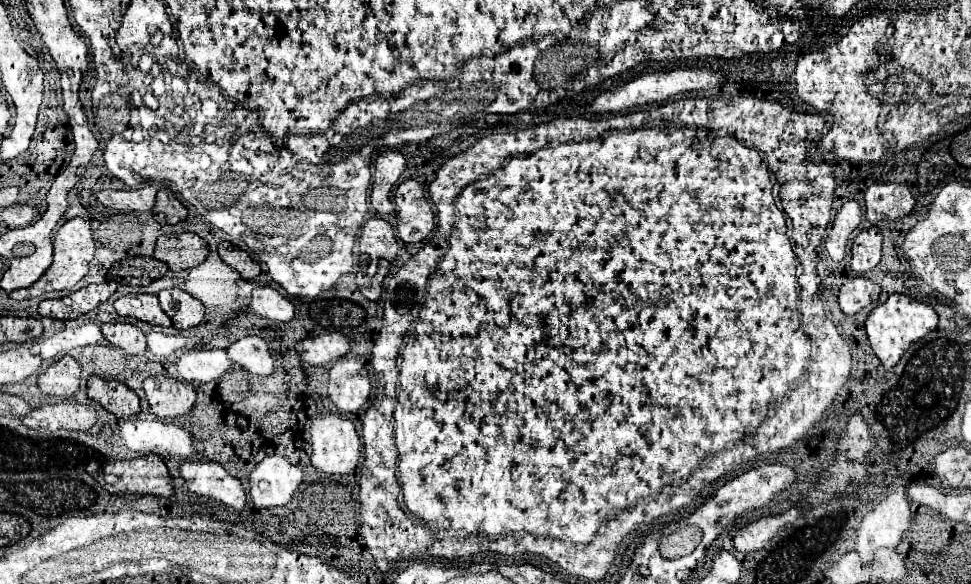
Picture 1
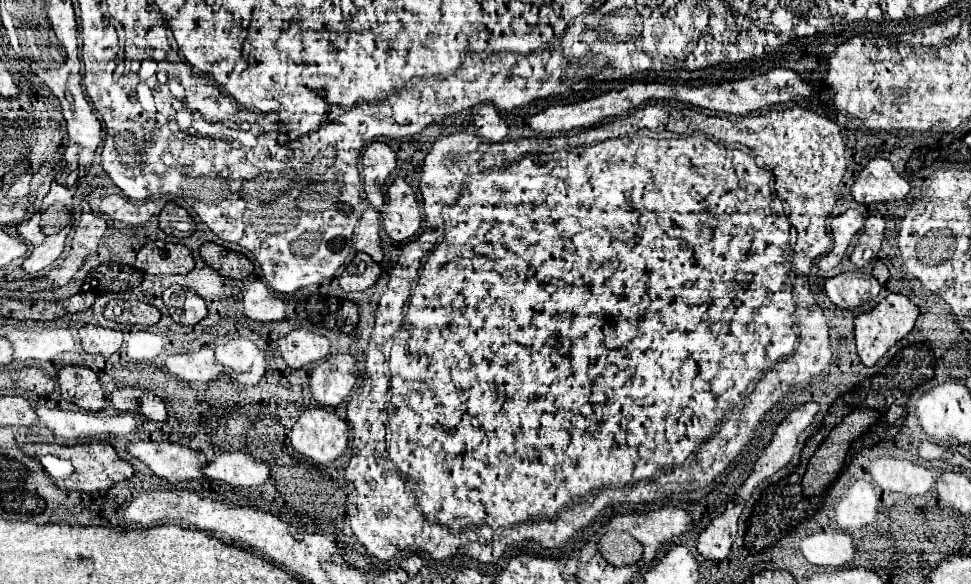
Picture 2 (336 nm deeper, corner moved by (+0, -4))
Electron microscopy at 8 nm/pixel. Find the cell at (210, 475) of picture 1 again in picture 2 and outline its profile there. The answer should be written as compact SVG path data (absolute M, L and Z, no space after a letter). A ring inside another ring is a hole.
M134 441L126 445L126 451L144 461L154 469L154 475L168 479L170 483L180 483L186 479L204 479L200 467L206 465L206 457L200 451L194 451L176 443L156 443L156 441Z

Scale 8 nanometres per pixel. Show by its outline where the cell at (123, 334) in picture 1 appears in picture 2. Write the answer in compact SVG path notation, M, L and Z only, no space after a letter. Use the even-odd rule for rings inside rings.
M88 323L80 327L80 343L86 353L108 357L116 351L116 345L122 345L122 333Z

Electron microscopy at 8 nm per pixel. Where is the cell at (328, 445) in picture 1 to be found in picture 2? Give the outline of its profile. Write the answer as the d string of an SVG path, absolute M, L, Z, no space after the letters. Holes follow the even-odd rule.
M310 407L292 425L292 445L302 449L304 457L318 461L336 461L348 445L348 423L332 409Z

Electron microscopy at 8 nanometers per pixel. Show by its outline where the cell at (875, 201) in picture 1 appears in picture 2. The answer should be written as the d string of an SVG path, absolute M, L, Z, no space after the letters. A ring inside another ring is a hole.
M872 159L852 183L852 197L862 205L898 201L908 193L908 181L902 179L886 159Z

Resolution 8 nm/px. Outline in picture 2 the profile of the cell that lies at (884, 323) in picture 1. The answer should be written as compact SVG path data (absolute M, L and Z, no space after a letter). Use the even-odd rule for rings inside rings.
M890 293L872 311L858 315L854 319L854 339L856 339L856 349L858 349L860 361L866 367L872 367L896 341L900 341L902 337L906 337L912 331L918 315L920 315L920 309L908 297L904 297L900 293Z

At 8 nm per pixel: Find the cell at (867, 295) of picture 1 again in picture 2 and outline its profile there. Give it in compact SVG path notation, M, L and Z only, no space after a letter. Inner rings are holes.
M840 273L826 279L824 289L830 301L838 307L856 309L872 301L880 293L880 283L876 281L876 277L866 273Z

